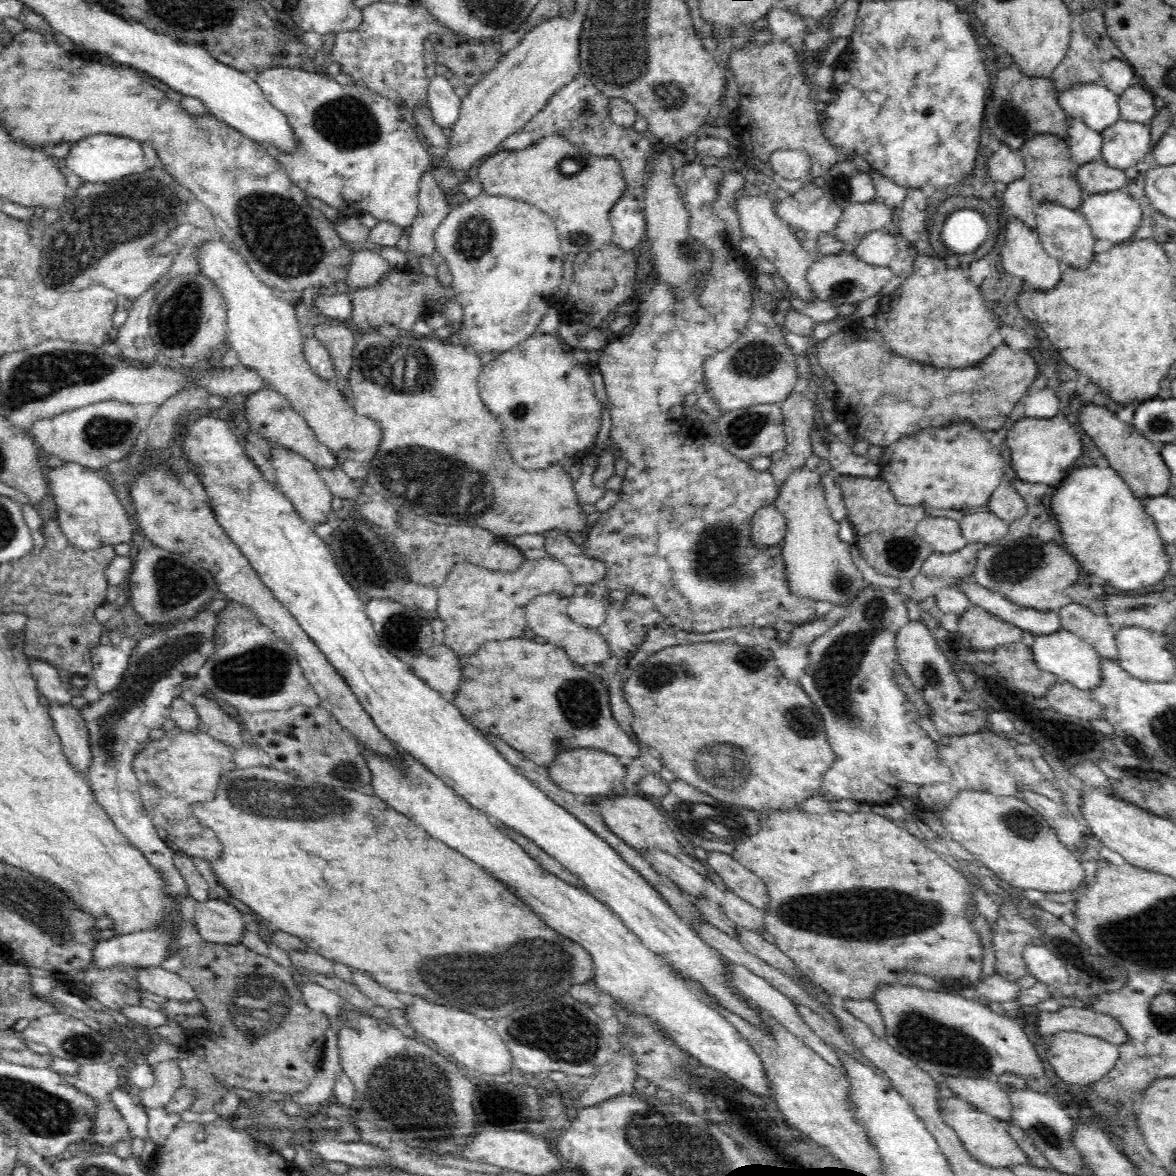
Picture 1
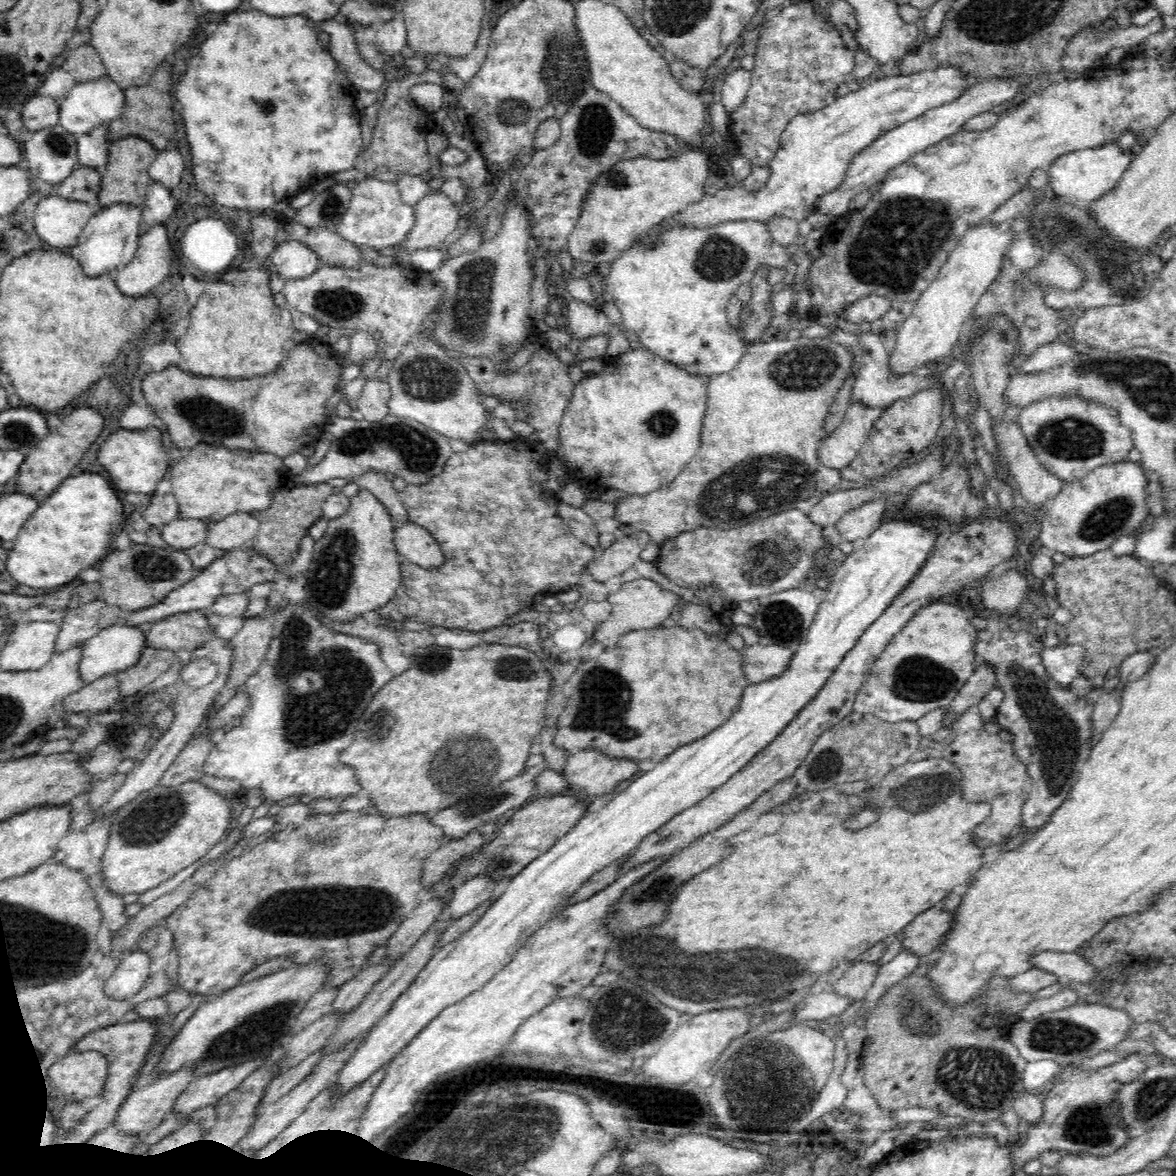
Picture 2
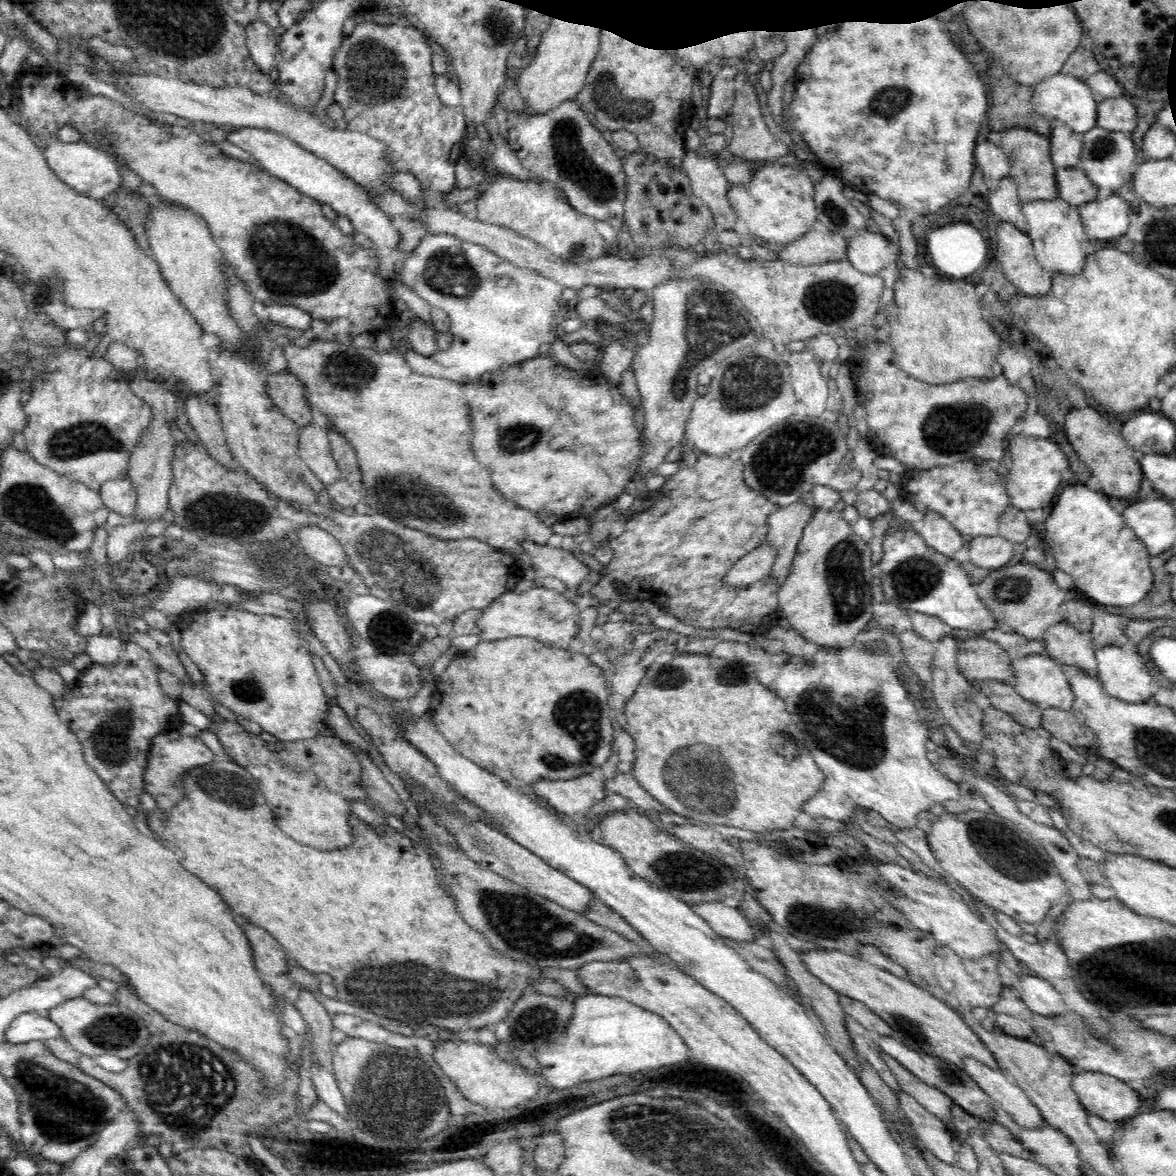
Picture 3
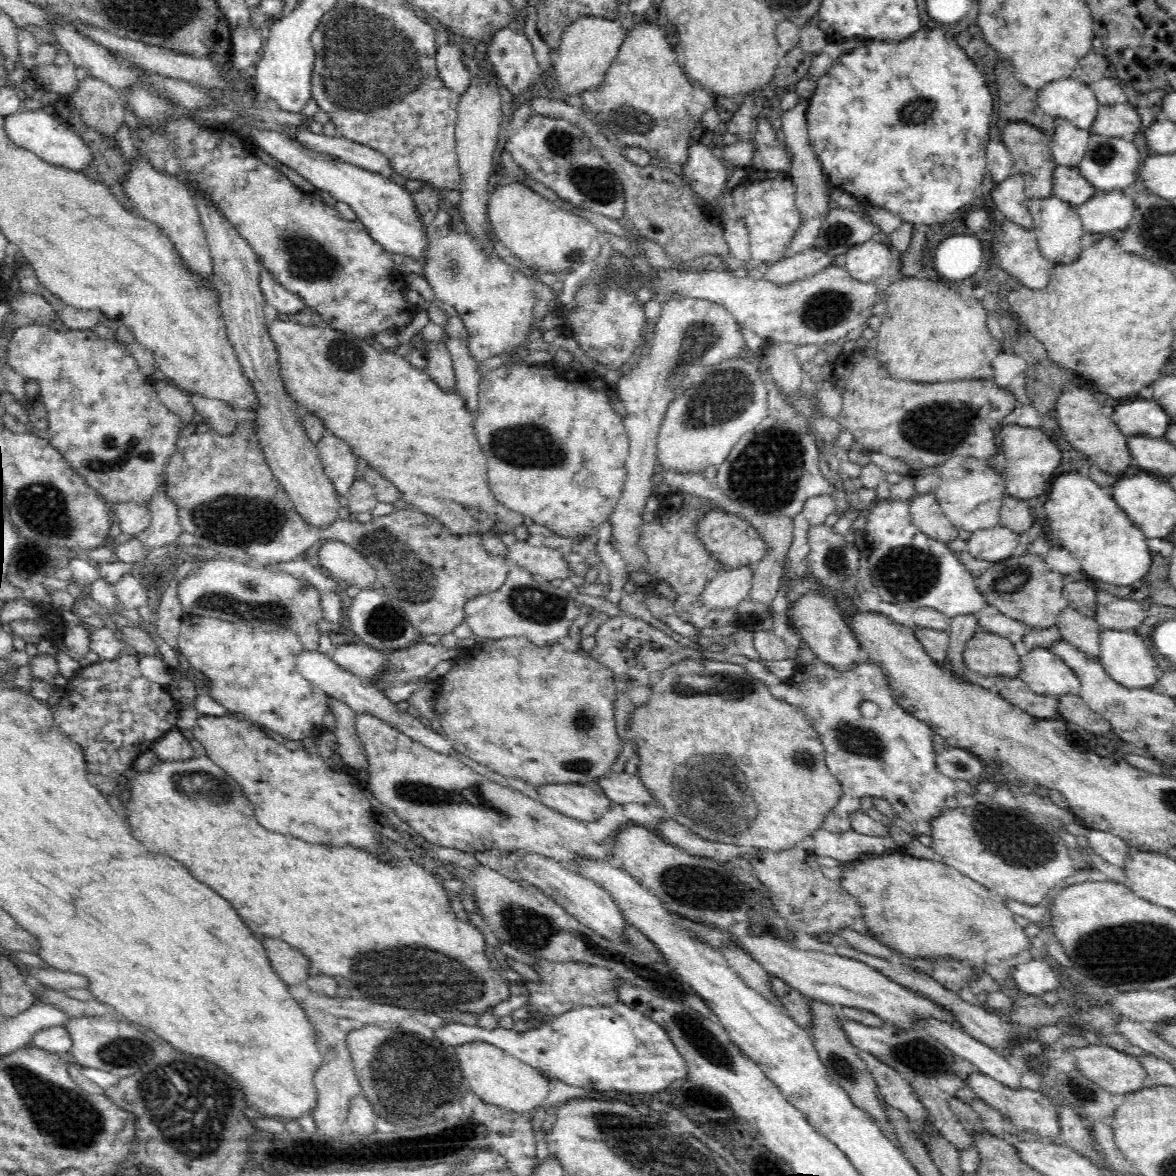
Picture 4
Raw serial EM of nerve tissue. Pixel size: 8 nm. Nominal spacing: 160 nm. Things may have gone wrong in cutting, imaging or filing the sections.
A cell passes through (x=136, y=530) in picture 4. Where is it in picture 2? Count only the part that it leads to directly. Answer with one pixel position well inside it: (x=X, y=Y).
(x=1035, y=484)

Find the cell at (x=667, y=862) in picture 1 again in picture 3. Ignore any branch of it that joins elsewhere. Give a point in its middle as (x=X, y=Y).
(x=727, y=922)

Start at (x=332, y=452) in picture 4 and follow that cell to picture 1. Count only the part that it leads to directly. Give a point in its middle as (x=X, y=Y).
(x=263, y=331)

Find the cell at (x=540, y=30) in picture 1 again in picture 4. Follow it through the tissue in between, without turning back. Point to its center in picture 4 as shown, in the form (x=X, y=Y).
(x=589, y=45)

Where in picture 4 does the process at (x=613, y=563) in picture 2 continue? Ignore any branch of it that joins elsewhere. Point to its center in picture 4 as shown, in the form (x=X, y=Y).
(x=550, y=563)

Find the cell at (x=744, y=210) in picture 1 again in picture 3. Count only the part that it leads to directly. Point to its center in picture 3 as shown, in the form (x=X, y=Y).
(x=709, y=182)

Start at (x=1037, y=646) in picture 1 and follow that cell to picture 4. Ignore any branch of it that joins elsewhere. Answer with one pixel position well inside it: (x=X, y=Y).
(x=1043, y=671)

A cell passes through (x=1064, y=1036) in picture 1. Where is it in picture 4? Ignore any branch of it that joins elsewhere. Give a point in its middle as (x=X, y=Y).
(x=1118, y=1073)

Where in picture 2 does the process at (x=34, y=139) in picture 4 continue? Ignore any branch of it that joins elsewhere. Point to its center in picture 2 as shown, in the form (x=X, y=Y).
(x=1086, y=174)

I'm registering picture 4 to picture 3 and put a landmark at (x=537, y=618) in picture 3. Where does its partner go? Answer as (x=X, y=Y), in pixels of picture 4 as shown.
(x=537, y=615)

